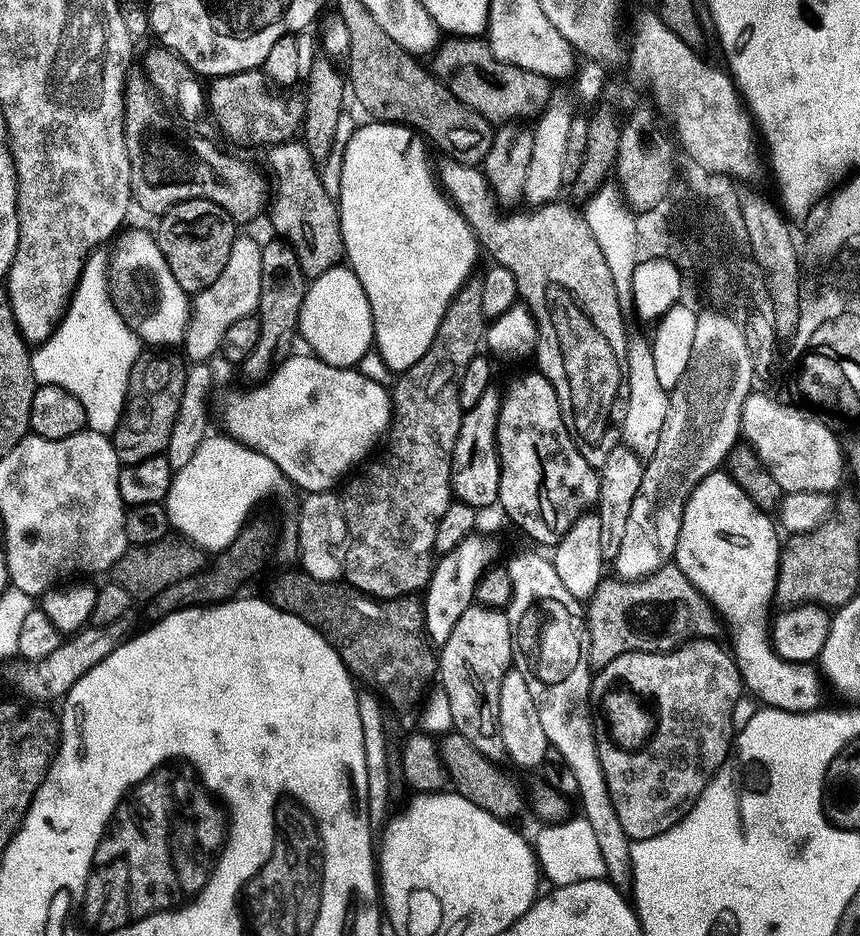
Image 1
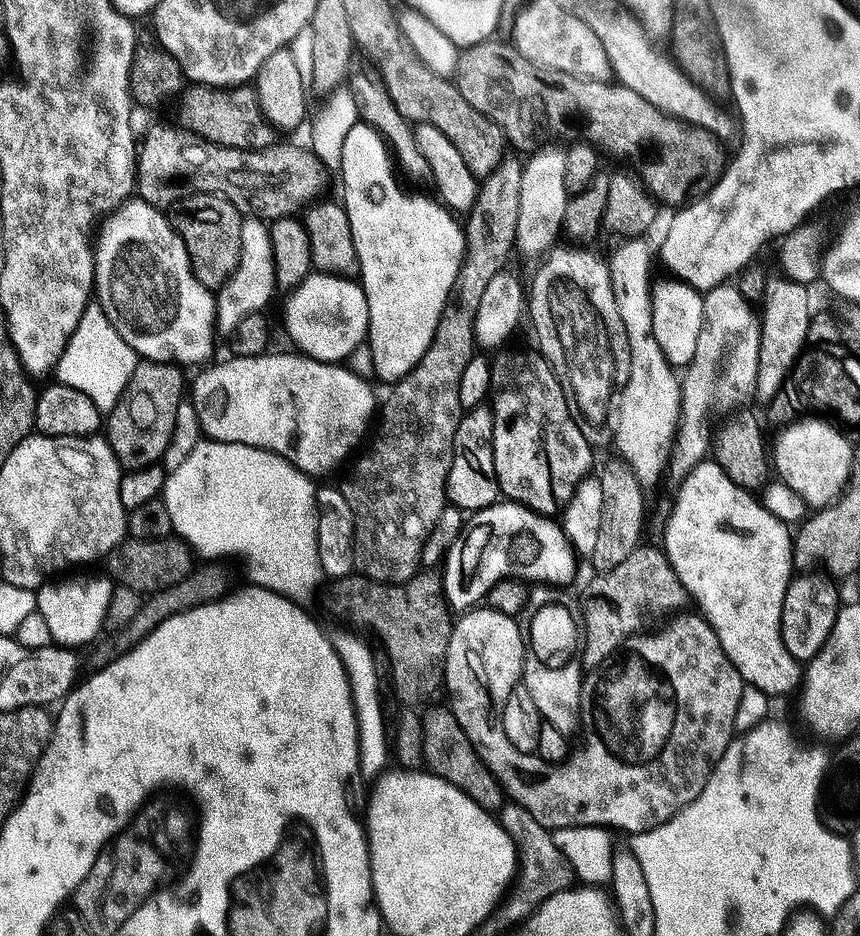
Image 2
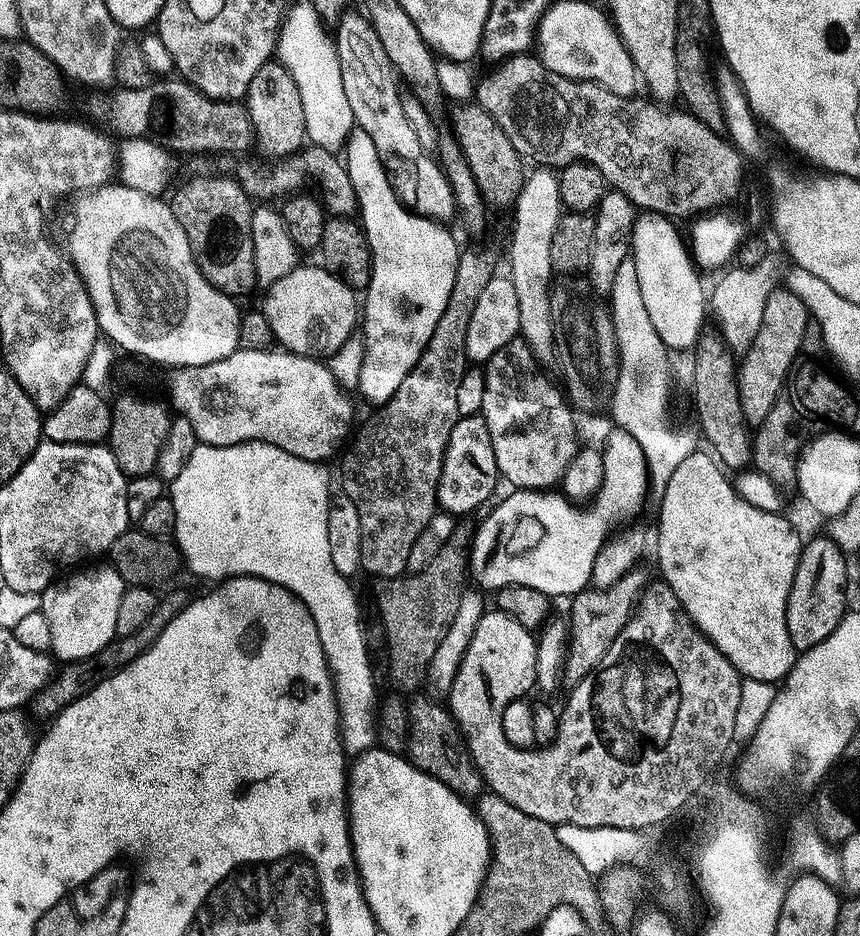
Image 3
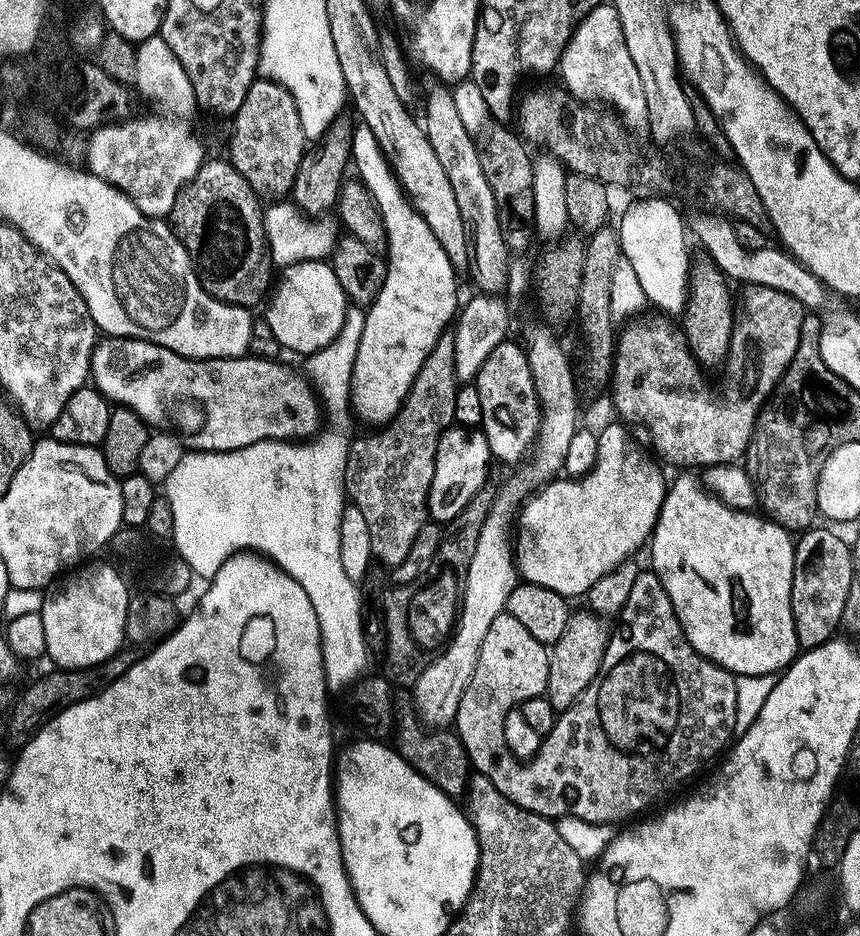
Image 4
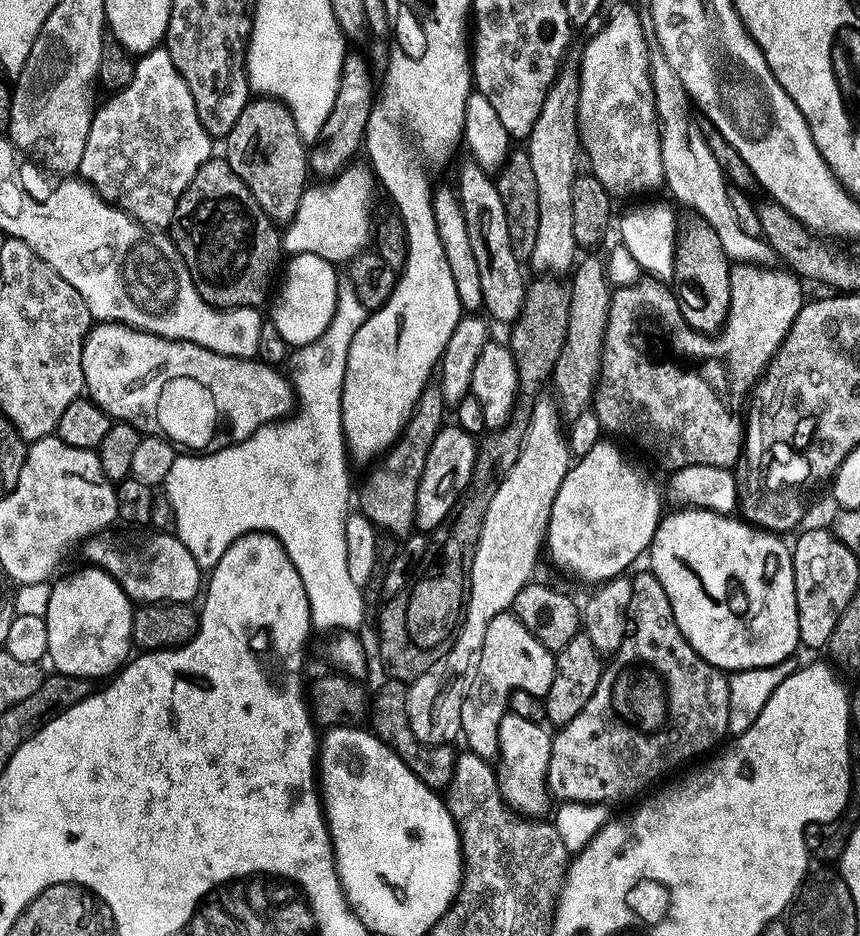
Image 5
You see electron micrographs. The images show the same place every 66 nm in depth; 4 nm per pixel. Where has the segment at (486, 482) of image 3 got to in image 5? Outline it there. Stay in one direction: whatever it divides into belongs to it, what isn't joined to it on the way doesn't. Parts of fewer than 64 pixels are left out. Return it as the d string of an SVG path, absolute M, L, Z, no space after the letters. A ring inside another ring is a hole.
M445 426L434 438L434 446L430 446L430 458L426 458L426 474L422 474L422 482L418 486L418 506L416 507L416 528L425 533L435 533L448 517L456 511L465 492L472 486L472 475L476 472L478 440L471 431L459 426Z

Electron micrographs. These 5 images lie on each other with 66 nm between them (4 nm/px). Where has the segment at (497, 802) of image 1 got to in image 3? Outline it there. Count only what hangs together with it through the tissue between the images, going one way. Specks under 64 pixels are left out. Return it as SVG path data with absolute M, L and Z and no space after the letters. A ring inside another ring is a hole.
M424 694L417 695L413 700L416 701L408 704L410 742L407 755L418 770L442 782L442 786L446 786L454 794L463 796L465 800L475 801L485 791L486 785L451 711L445 705L443 708L442 705L427 700Z

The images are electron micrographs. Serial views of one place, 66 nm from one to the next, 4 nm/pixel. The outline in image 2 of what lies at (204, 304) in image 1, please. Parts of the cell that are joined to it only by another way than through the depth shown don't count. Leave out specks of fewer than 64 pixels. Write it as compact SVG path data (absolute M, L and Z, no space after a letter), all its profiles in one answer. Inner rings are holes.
M245 219L242 230L242 258L238 262L238 270L234 270L232 277L224 283L216 296L216 326L219 335L224 338L231 337L232 332L238 330L238 322L242 322L242 318L263 313L264 307L277 292L272 229L265 221Z

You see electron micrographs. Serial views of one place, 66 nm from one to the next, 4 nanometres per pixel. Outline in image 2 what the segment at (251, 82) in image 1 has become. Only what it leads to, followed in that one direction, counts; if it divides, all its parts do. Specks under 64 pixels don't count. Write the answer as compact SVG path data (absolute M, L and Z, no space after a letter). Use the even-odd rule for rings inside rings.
M188 86L184 88L178 102L180 102L181 120L179 123L203 143L217 144L230 150L246 150L247 152L265 152L277 143L278 133L264 115L264 105L260 103L260 93L255 87Z

